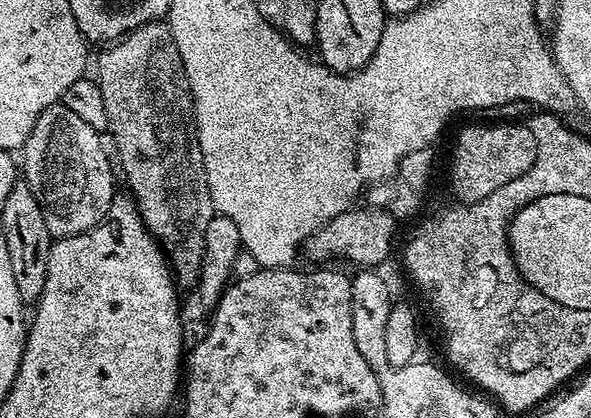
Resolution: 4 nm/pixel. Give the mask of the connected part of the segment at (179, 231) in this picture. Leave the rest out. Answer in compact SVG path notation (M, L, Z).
M163 20L151 21L128 33L120 40L111 42L96 65L95 80L106 102L107 132L112 133L116 144L114 157L118 169L128 180L131 196L140 209L140 219L162 246L177 286L191 287L200 278L200 268L206 247L206 227L214 215L210 187L206 183L202 151L196 144L192 93L178 55L178 47L172 31Z

